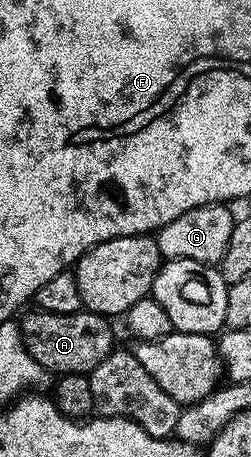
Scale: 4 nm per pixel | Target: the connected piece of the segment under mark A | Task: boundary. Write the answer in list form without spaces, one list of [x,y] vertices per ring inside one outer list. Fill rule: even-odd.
[[[39,308],[33,309],[33,314],[28,314],[24,319],[19,319],[18,325],[20,335],[26,344],[26,352],[30,352],[30,356],[34,356],[34,360],[38,360],[45,372],[51,372],[53,375],[61,374],[91,374],[94,368],[98,368],[98,364],[102,364],[102,360],[106,360],[106,356],[111,354],[114,349],[112,343],[112,326],[107,317],[103,314],[91,314],[89,310],[81,308],[73,314],[55,314],[54,312],[46,312]]]

